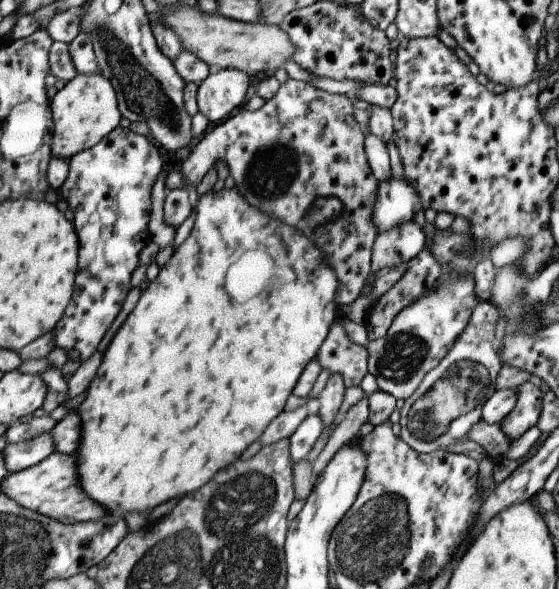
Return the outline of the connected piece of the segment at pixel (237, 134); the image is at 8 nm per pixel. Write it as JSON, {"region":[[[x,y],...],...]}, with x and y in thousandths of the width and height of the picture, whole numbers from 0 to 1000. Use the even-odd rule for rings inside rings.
{"region":[[[513,131],[513,134],[497,146],[496,156],[485,163],[481,170],[476,170],[470,175],[470,180],[465,180],[460,187],[440,188],[438,185],[426,185],[401,205],[376,216],[370,224],[367,224],[356,236],[349,238],[349,241],[342,246],[338,261],[326,272],[322,282],[322,290],[327,294],[333,311],[351,316],[351,312],[356,312],[356,307],[363,302],[363,297],[377,284],[383,285],[385,277],[395,272],[395,275],[404,277],[410,289],[410,299],[415,302],[419,301],[417,304],[428,311],[431,331],[445,350],[458,353],[463,360],[476,363],[487,372],[497,372],[504,379],[533,390],[537,396],[546,394],[546,390],[549,390],[549,394],[556,394],[556,387],[589,389],[585,397],[564,401],[558,413],[576,428],[580,447],[596,460],[596,465],[599,467],[603,486],[599,491],[597,511],[603,520],[621,520],[644,503],[651,484],[655,482],[655,474],[662,465],[662,431],[665,426],[665,411],[669,409],[671,399],[676,396],[676,390],[669,385],[667,375],[664,374],[676,309],[665,299],[662,282],[657,278],[655,261],[651,260],[651,233],[646,226],[646,216],[639,211],[639,205],[631,200],[631,195],[628,195],[631,190],[630,175],[631,170],[621,166],[617,161],[587,160],[581,154],[553,146],[553,143],[547,143],[542,138]],[[589,331],[603,334],[610,346],[617,346],[617,374],[606,374],[606,390],[597,389],[597,375],[581,382],[564,382],[551,370],[551,353],[560,343],[560,338]]]}

